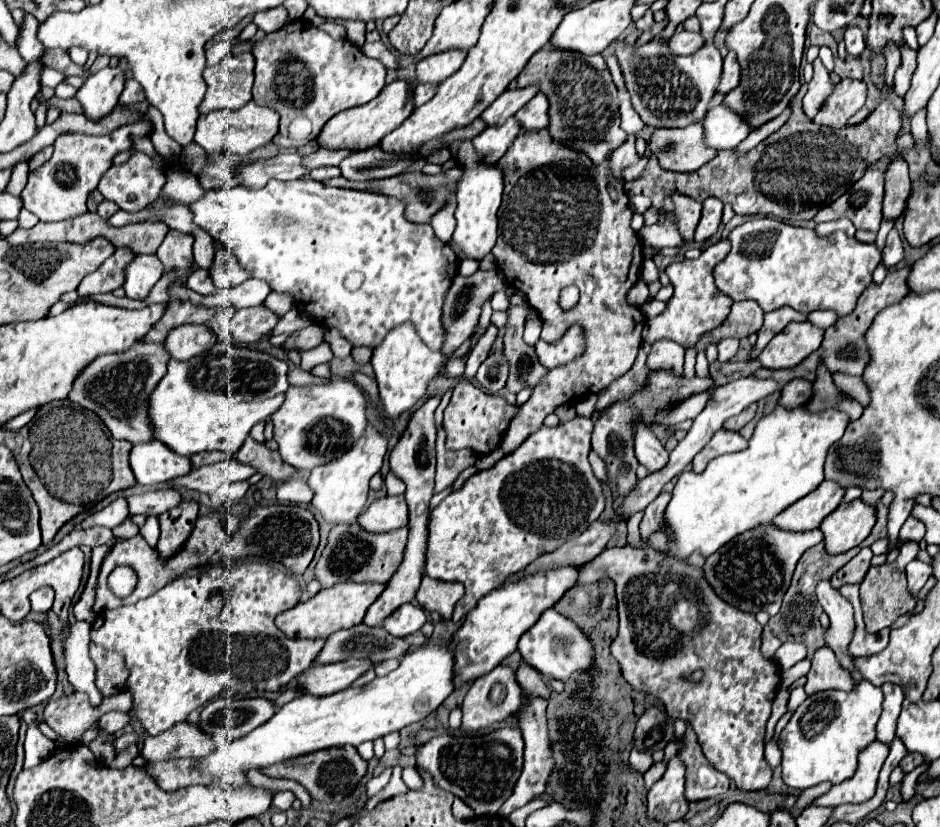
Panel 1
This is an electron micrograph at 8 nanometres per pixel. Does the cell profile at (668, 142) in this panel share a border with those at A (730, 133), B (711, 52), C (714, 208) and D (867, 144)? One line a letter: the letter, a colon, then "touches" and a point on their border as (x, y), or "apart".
A: touches (704, 140)
B: touches (678, 127)
C: apart
D: touches (681, 171)

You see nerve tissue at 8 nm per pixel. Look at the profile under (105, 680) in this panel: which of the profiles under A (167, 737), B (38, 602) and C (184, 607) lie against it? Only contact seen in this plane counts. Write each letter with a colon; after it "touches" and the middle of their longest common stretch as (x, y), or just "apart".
A: apart
B: apart
C: touches (117, 653)

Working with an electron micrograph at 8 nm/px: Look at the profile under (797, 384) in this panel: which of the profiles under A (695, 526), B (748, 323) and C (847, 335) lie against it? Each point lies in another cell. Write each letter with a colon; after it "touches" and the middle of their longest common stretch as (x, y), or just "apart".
A: touches (790, 408)
B: apart
C: touches (798, 377)

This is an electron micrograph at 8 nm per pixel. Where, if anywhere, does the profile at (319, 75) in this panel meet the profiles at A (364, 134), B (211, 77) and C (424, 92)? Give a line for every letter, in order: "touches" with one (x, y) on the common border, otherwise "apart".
A: touches (349, 108)
B: touches (254, 74)
C: apart

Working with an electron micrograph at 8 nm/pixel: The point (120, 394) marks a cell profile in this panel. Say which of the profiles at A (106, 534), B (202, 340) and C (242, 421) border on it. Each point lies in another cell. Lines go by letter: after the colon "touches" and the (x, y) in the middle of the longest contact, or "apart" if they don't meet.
A: apart
B: touches (166, 351)
C: touches (149, 399)

